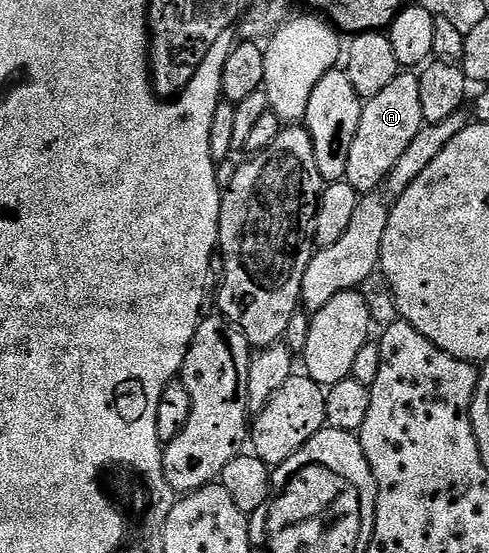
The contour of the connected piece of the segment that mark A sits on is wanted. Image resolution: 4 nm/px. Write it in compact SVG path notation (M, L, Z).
M413 71L398 72L397 77L379 91L379 95L364 102L359 131L355 134L355 143L351 143L351 159L347 159L344 181L358 195L380 190L386 184L391 167L395 167L399 155L407 151L411 139L419 135L424 124L423 103L419 103L419 76Z

